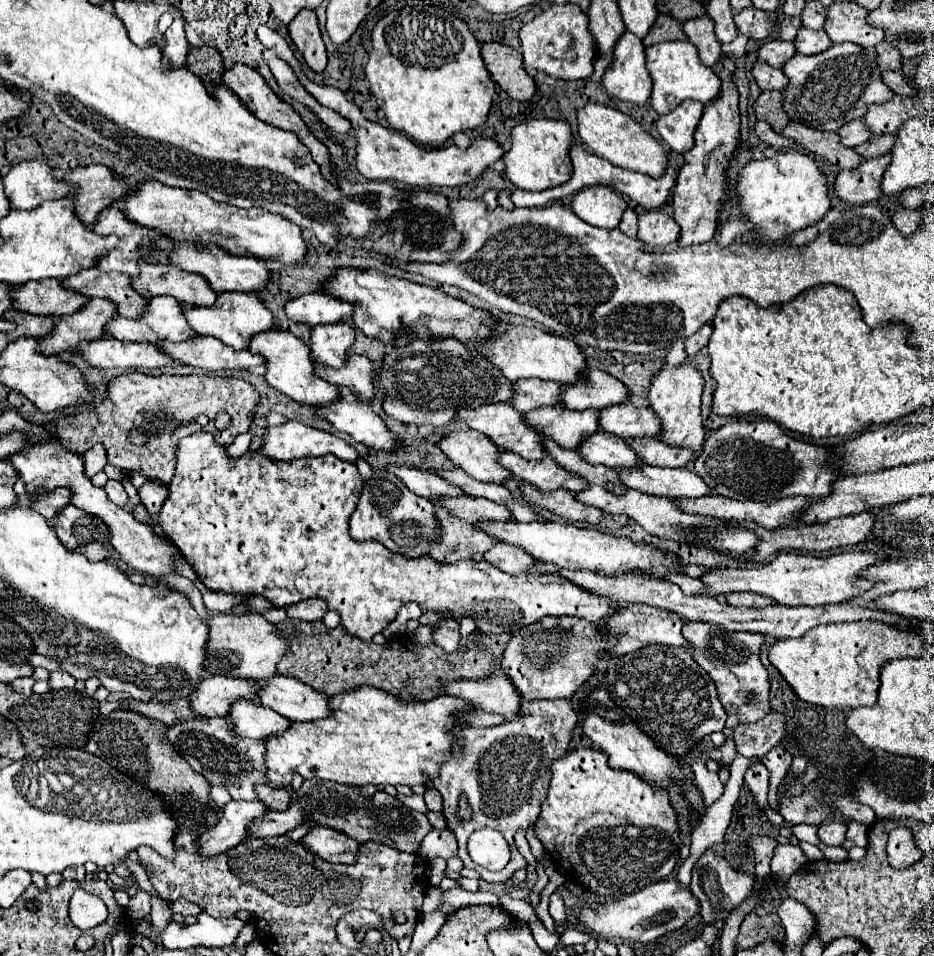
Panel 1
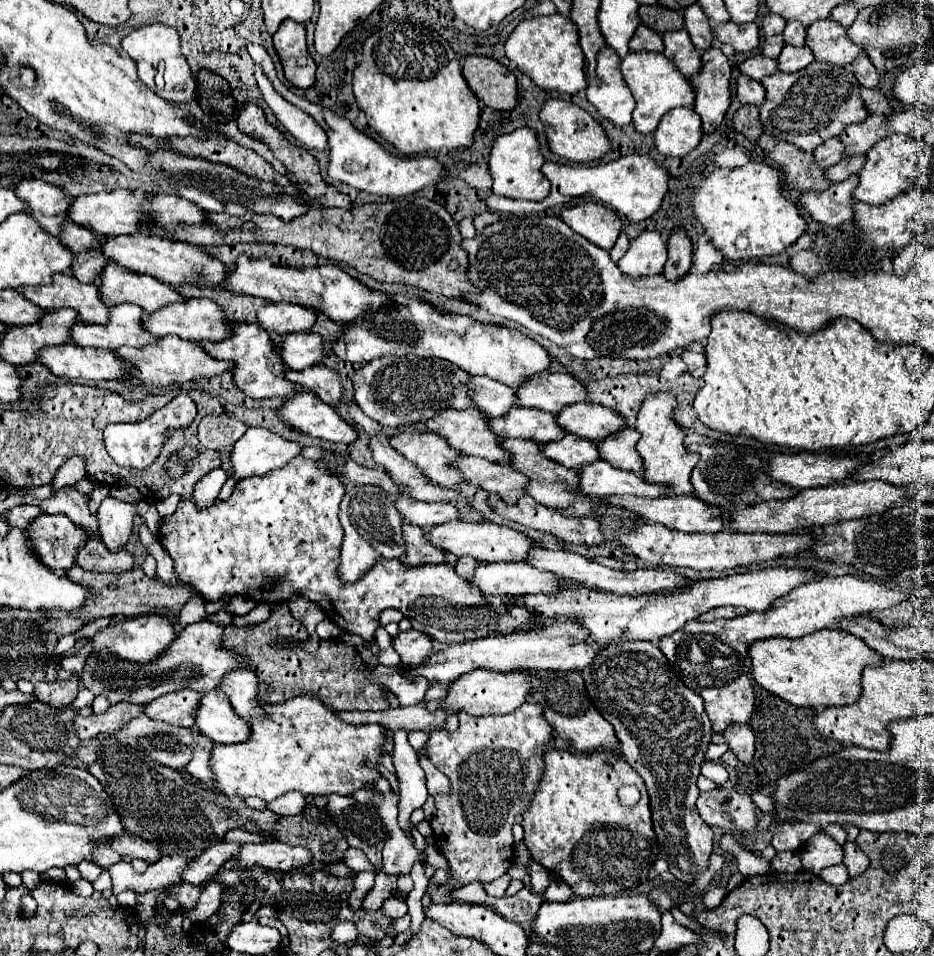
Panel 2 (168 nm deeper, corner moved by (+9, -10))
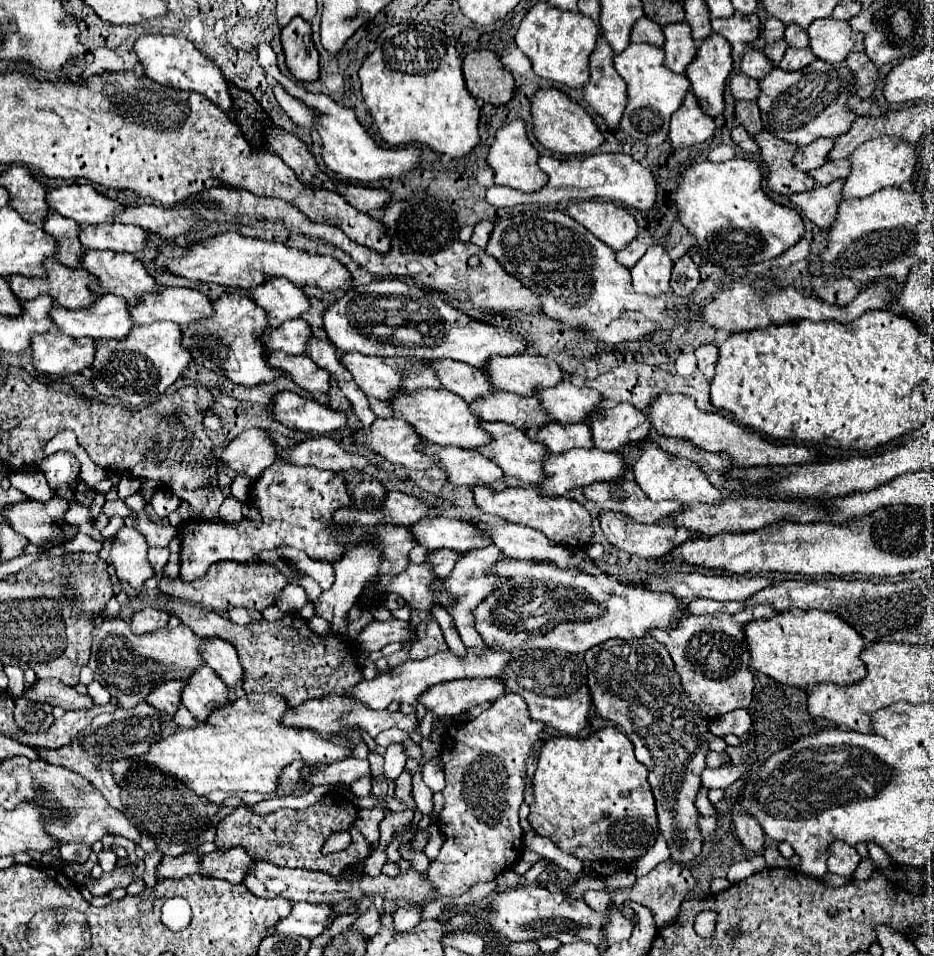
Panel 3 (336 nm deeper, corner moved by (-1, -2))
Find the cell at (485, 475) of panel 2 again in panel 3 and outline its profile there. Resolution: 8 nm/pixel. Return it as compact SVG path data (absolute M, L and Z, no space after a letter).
M421 442L417 446L419 452L427 456L437 456L439 458L439 468L447 474L449 482L455 486L489 486L493 490L503 490L503 472L501 468L481 456L475 450L465 450L465 448L443 448L437 444Z

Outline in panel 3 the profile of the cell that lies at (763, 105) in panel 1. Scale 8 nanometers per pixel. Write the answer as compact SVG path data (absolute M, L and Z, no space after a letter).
M739 100L735 104L735 122L741 124L749 136L755 136L763 130L763 124L761 124L761 114L759 114L759 108L755 102L745 102L745 100Z

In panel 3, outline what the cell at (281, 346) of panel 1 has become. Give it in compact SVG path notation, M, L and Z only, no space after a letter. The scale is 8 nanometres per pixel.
M231 292L219 296L213 302L213 310L215 312L209 320L197 320L181 328L181 344L189 348L195 362L205 366L207 370L227 376L241 386L257 386L281 376L281 370L275 370L267 364L265 346L259 340L259 334L267 326L267 316L255 304L255 300L251 300L243 292Z

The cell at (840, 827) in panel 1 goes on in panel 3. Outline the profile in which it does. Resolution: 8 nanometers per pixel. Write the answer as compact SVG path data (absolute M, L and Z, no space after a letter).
M835 842L831 844L829 848L829 872L831 874L837 874L837 876L845 876L845 878L851 878L857 864L861 862L861 856L857 854L857 850L845 842Z

